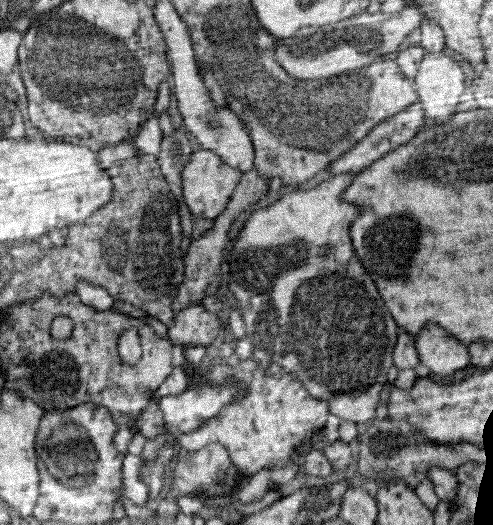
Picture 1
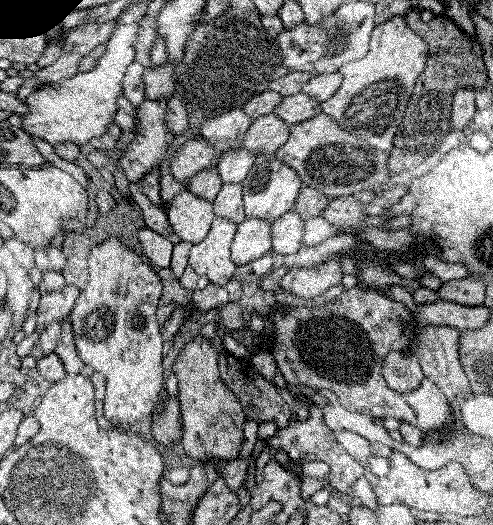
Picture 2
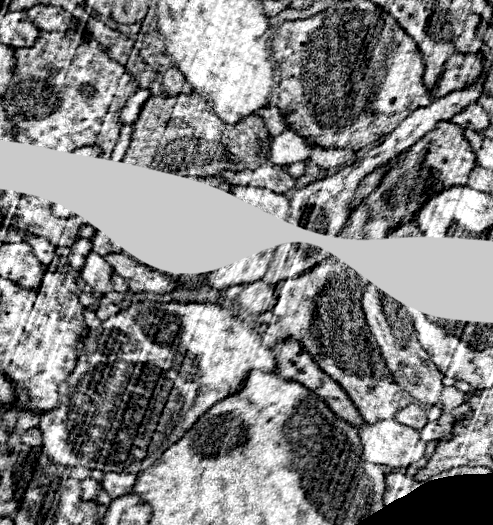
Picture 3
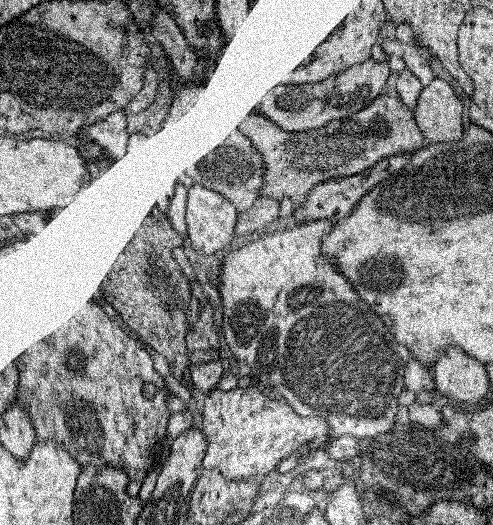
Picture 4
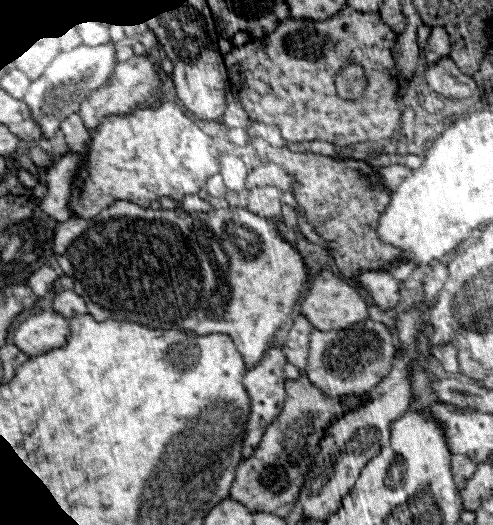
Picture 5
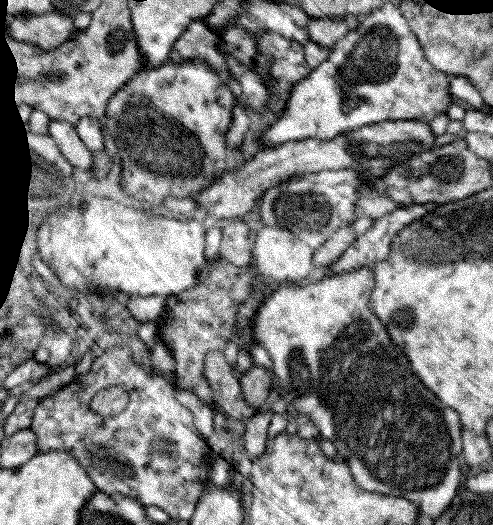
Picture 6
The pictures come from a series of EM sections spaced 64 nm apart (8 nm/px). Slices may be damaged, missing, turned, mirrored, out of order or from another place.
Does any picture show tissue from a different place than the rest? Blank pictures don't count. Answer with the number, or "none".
2

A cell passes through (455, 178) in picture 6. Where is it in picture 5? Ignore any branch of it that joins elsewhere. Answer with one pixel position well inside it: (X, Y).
(269, 479)

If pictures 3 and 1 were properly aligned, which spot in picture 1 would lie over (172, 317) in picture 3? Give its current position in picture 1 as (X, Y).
(241, 257)

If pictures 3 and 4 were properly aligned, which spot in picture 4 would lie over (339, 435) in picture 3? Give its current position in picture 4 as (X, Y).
(435, 170)

